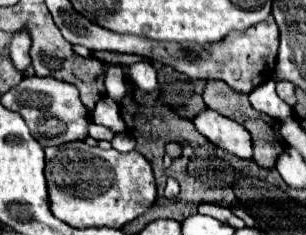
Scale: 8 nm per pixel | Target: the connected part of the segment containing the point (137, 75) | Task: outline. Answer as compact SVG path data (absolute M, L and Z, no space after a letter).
M137 62L129 68L129 76L131 80L137 80L137 86L141 90L155 90L159 88L157 84L157 72L155 72L155 66L149 64L149 62Z

